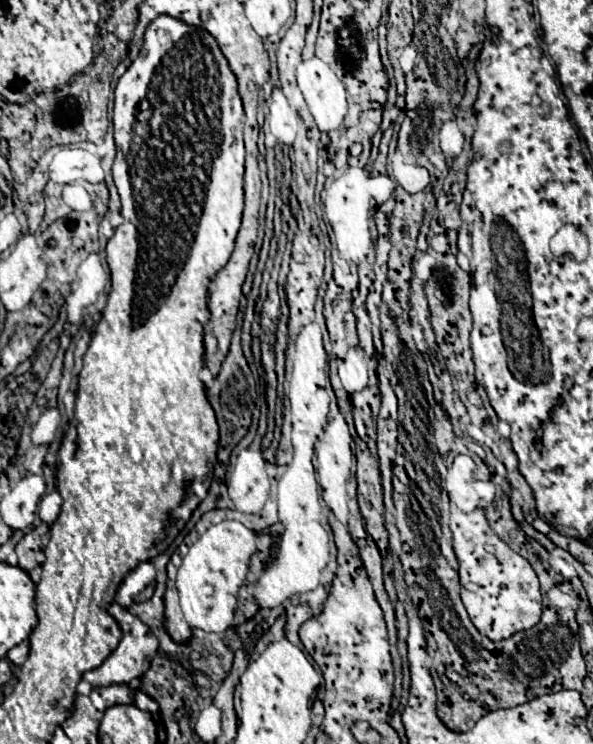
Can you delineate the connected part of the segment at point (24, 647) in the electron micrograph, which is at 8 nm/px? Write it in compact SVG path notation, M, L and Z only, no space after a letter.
M21 641L19 645L15 645L15 647L7 653L9 661L15 663L15 665L23 665L23 663L27 661L27 655L29 655L29 643L27 643L27 641Z

